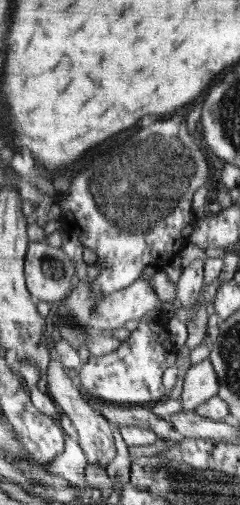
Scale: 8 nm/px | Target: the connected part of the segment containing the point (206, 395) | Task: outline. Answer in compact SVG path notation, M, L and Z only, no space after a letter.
M208 359L190 364L185 373L182 396L179 398L181 409L194 411L198 405L217 396L219 387L218 376Z

